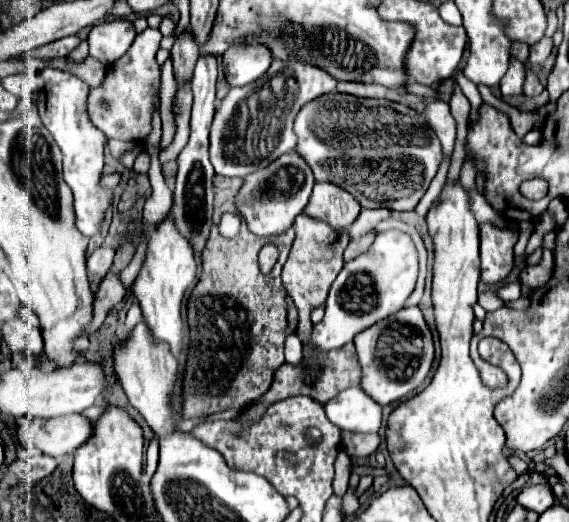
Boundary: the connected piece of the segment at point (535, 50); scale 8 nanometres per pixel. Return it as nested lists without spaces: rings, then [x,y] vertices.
[[[542,38],[529,48],[529,60],[531,60],[533,64],[543,64],[543,62],[549,58],[552,49],[553,42],[551,42],[551,38]]]

